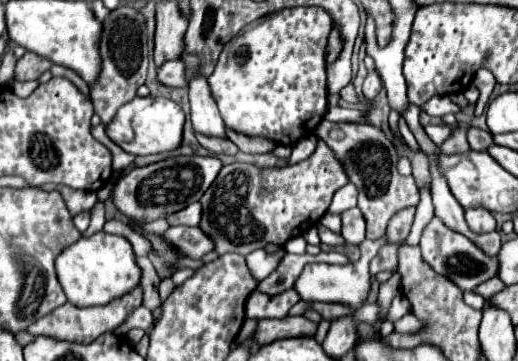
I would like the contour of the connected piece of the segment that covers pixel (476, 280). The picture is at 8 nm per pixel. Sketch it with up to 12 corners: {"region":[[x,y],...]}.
{"region":[[433,218],[423,260],[461,290],[497,276],[497,258]]}

